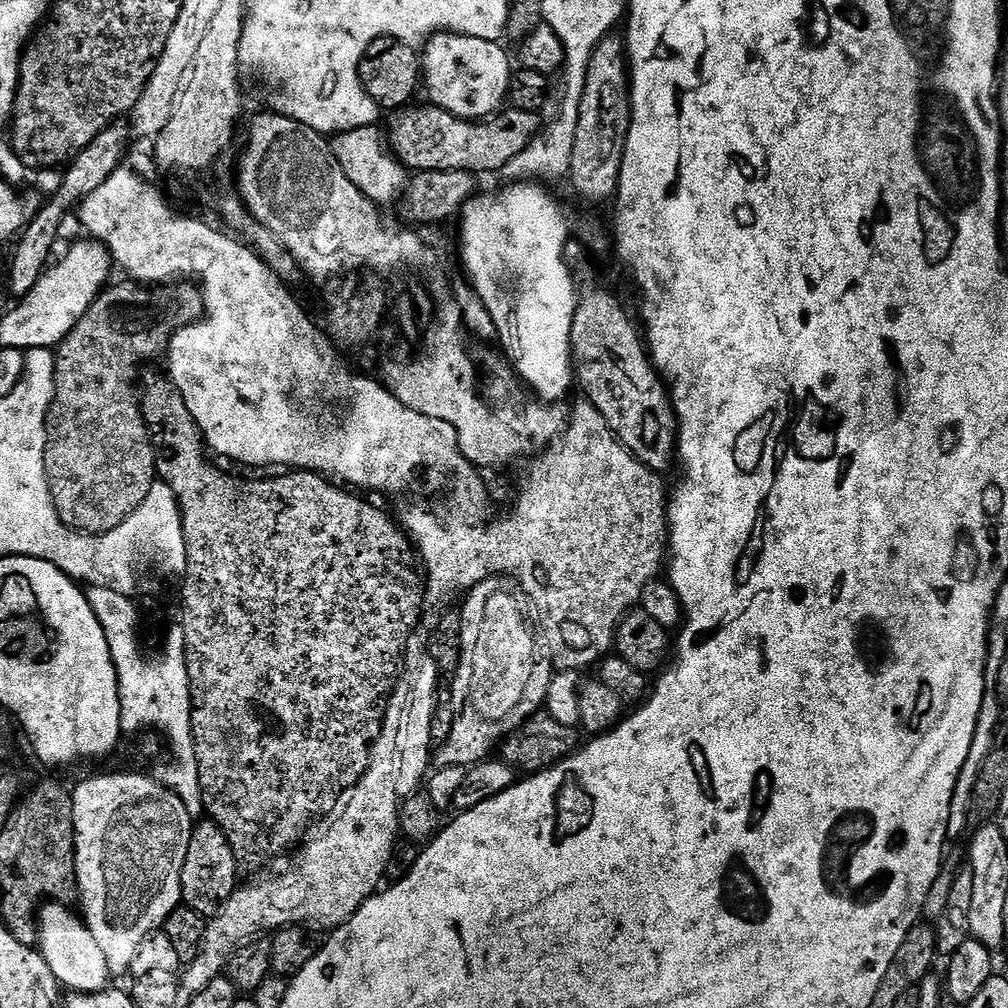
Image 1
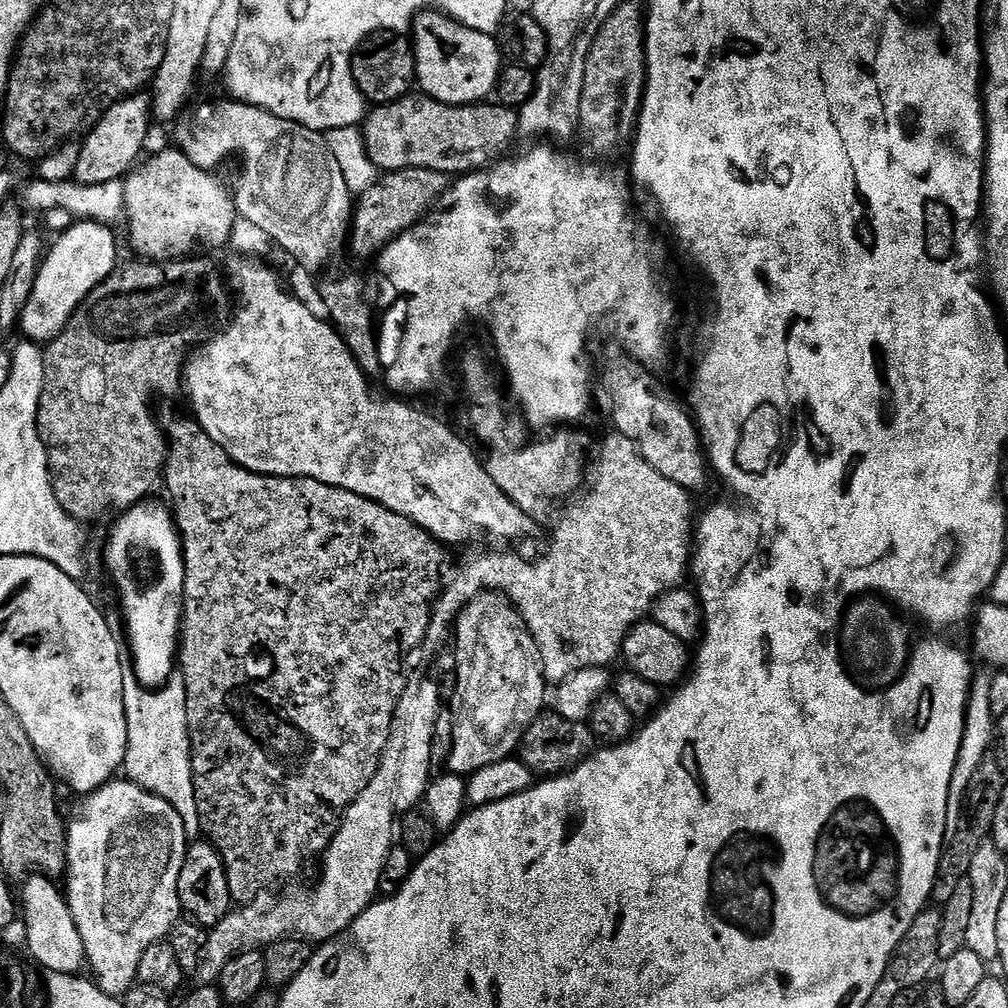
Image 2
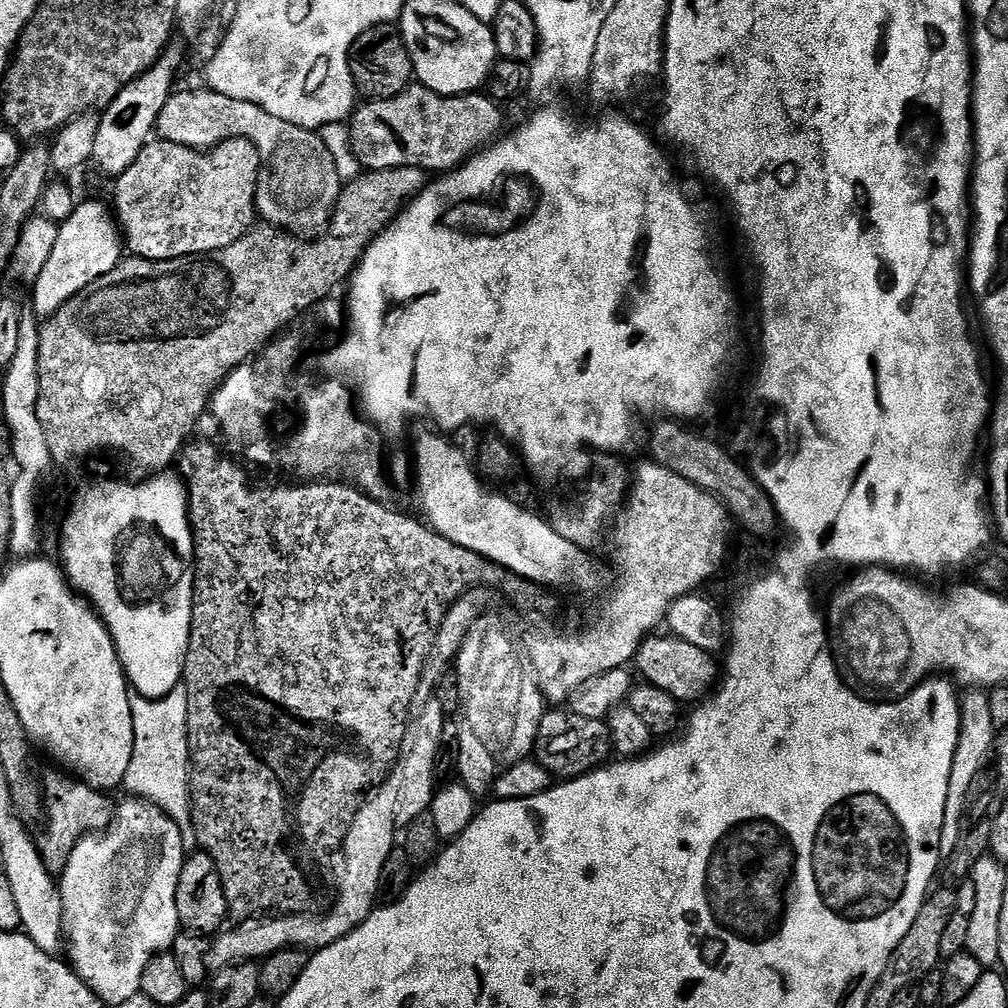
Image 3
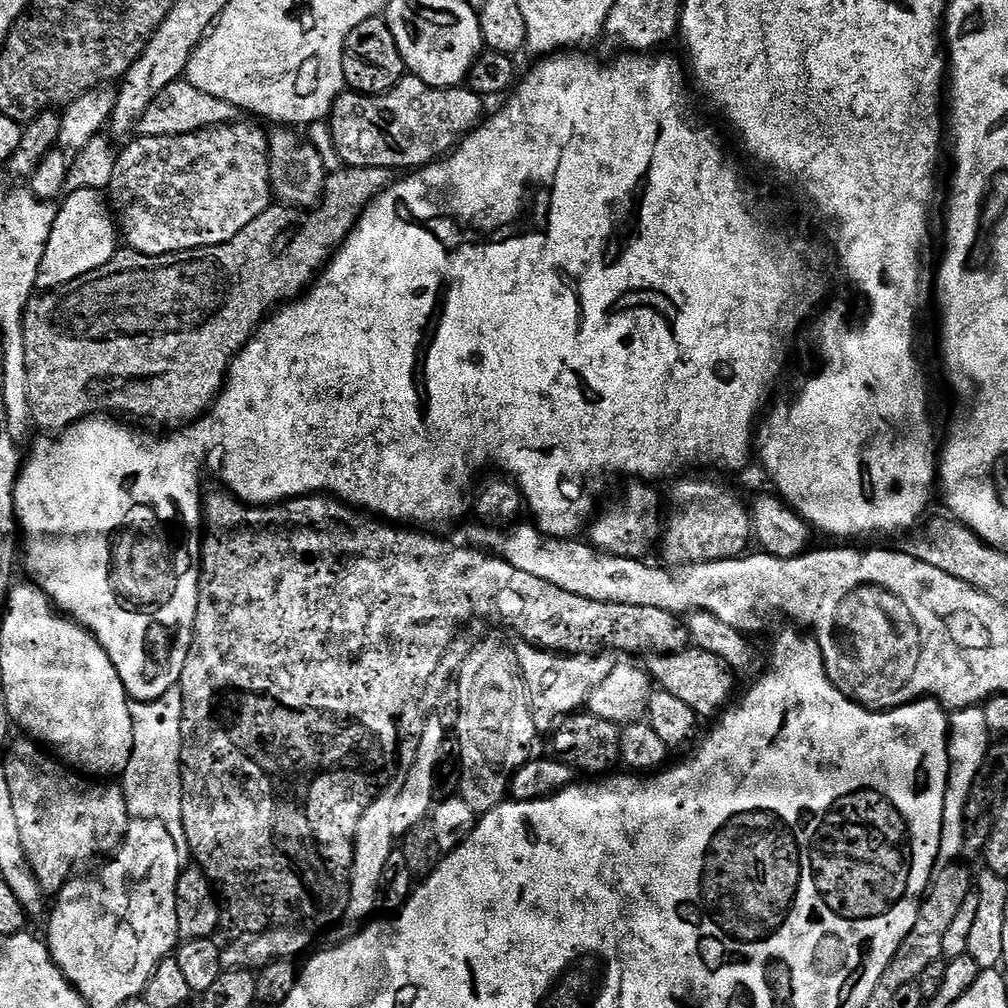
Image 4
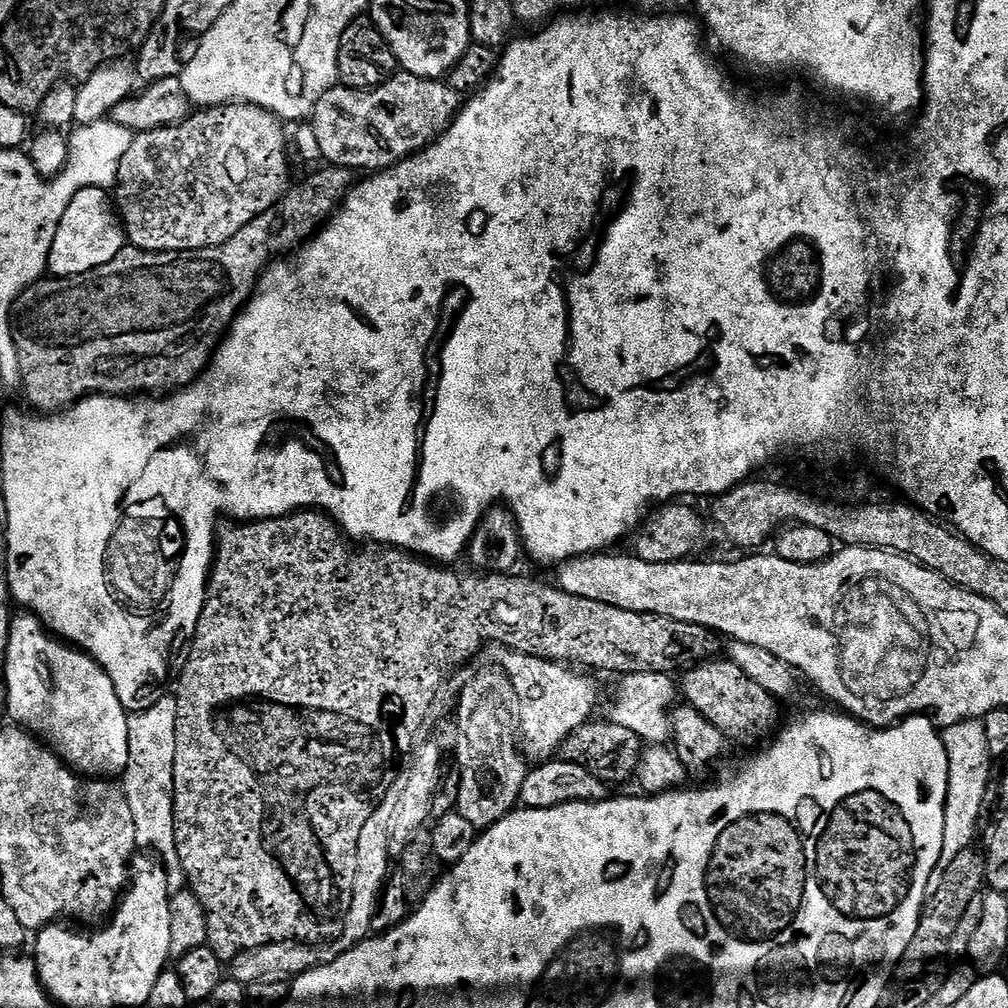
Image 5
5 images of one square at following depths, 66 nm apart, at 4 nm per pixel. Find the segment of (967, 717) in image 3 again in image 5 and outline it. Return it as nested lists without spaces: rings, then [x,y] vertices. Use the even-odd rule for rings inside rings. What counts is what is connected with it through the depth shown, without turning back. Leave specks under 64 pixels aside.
[[[978,718],[964,720],[962,723],[947,725],[942,732],[946,746],[948,762],[948,784],[946,806],[943,814],[942,854],[939,856],[936,870],[930,872],[927,879],[926,896],[935,894],[943,879],[942,870],[950,866],[950,861],[962,850],[973,845],[978,820],[986,798],[990,782],[990,763],[992,757],[986,746],[986,730],[983,721]]]

